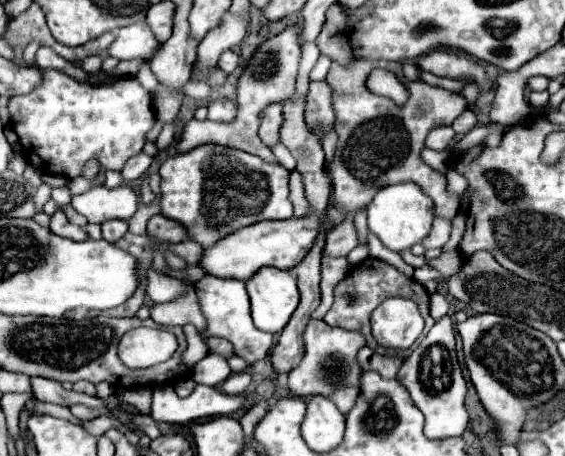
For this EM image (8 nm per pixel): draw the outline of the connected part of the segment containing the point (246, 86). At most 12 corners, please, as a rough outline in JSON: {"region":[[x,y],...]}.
{"region":[[298,27],[262,43],[238,83],[232,125],[190,119],[176,151],[206,143],[276,161],[260,111],[294,91]]}

